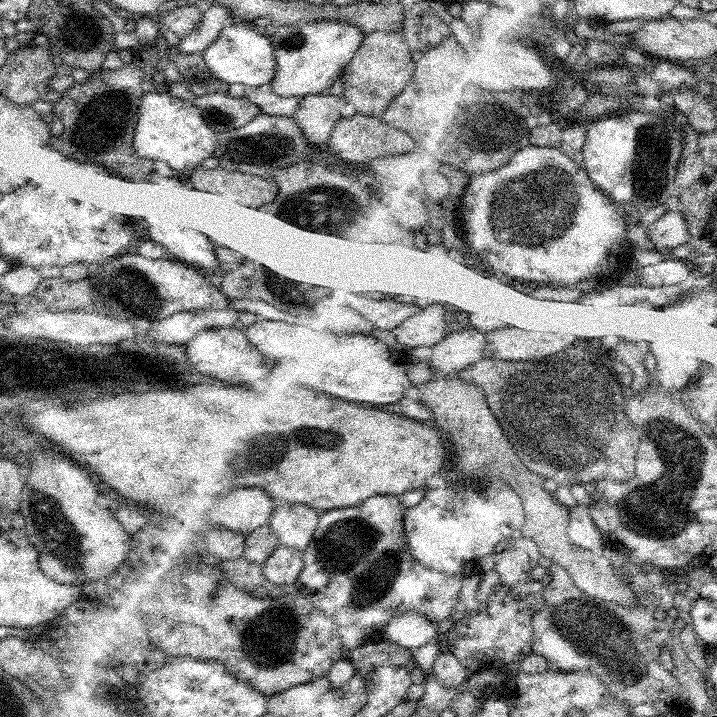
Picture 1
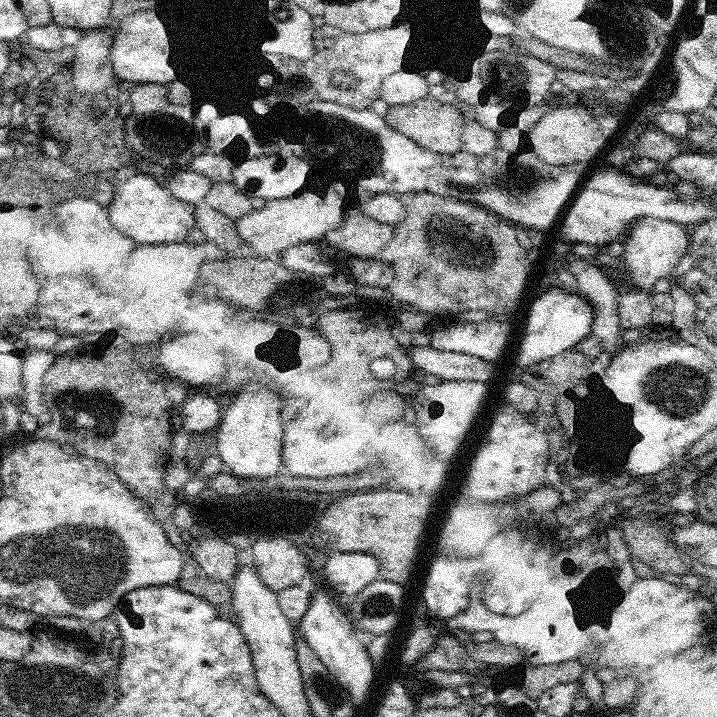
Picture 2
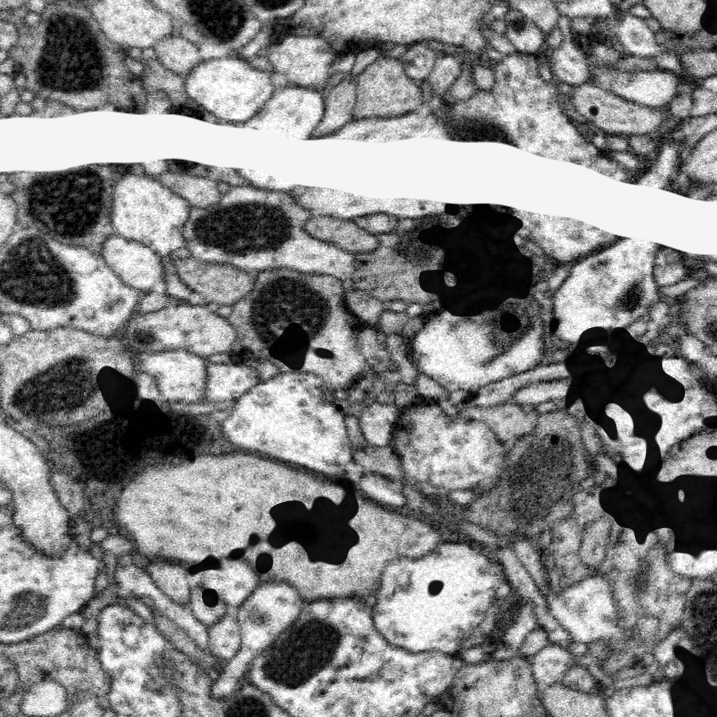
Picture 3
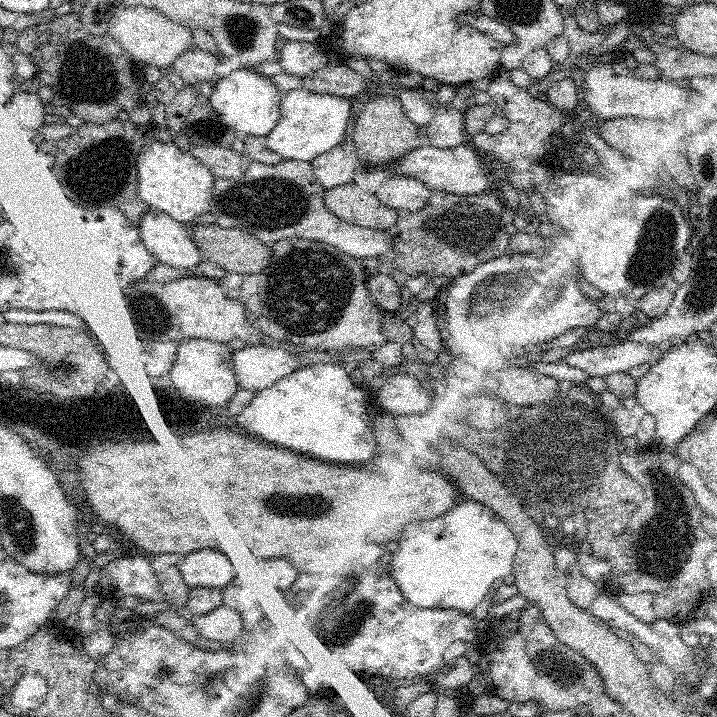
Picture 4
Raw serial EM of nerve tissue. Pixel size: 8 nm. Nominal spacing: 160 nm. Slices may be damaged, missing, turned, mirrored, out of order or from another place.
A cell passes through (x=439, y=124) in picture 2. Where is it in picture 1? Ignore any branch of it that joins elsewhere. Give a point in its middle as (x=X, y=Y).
(x=381, y=71)

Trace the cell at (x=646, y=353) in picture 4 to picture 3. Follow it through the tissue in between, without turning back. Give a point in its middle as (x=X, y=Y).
(x=534, y=393)

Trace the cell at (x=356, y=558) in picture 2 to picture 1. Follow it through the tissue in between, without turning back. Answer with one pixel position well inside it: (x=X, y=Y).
(x=245, y=510)

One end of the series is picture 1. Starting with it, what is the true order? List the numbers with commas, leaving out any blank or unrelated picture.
1, 4, 3, 2

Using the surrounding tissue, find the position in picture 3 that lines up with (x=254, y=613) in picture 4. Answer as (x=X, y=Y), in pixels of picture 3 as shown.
(x=263, y=637)

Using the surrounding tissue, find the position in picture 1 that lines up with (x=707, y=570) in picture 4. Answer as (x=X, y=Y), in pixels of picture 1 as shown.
(x=713, y=521)

